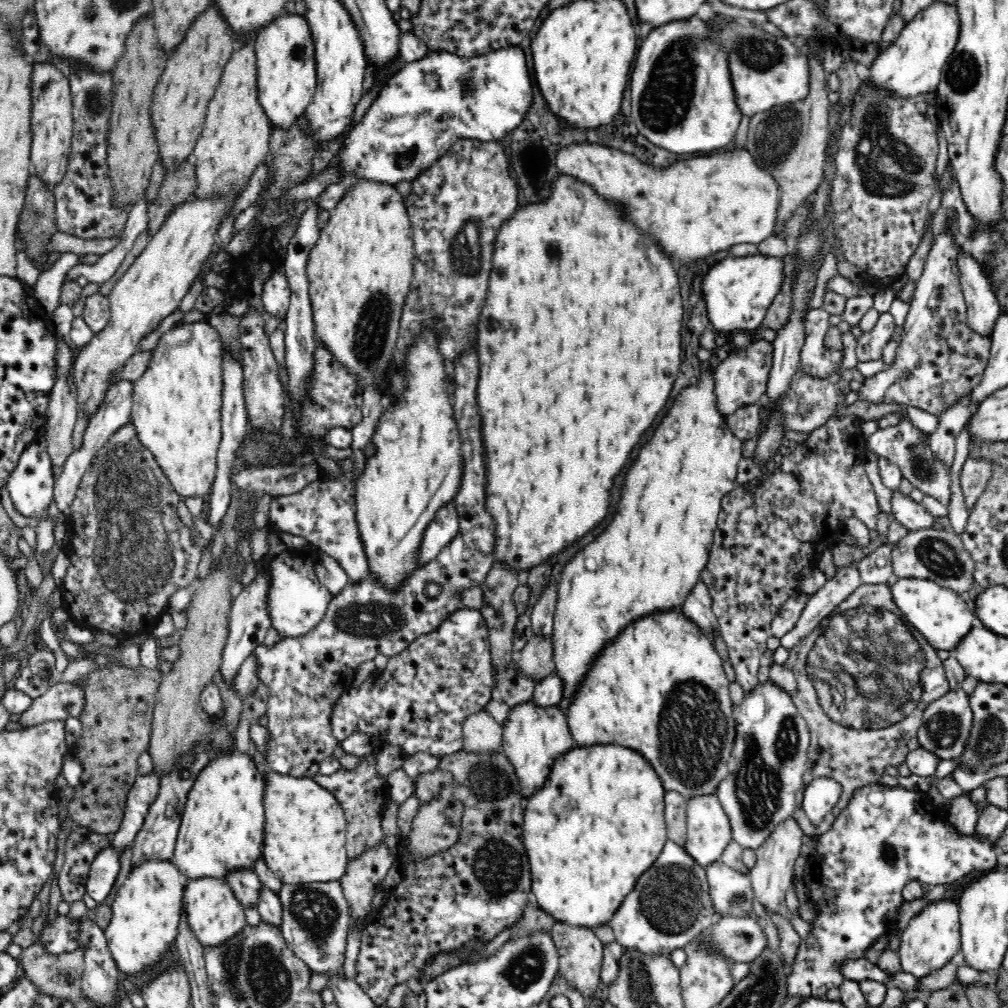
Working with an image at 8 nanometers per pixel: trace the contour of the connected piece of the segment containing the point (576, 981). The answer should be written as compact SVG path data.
M555 920L551 929L551 936L558 949L558 971L568 979L568 983L576 985L576 988L586 997L592 995L601 980L600 969L602 960L602 948L604 944L590 928L573 926L564 921Z

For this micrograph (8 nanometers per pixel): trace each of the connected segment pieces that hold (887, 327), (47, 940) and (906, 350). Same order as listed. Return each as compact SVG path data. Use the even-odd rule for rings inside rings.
M889 312L880 314L876 324L868 332L857 338L856 355L860 362L868 362L882 357L885 344L890 342L894 330L894 319Z
M60 916L53 926L45 924L44 931L40 937L40 943L54 955L62 955L78 949L78 927L79 920L68 923L65 916Z
M947 230L931 244L923 265L923 273L915 284L913 296L910 298L911 307L903 324L903 333L895 348L894 360L888 368L862 380L862 384L856 396L858 401L870 404L904 404L922 409L932 415L944 414L955 408L976 384L980 384L984 367L989 359L992 335L974 331L968 325L968 307L963 288L960 286L959 272L957 269L957 246L958 236L953 238Z

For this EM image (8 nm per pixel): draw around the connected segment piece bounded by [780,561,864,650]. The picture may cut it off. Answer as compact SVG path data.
M852 561L838 568L834 578L826 581L822 588L808 598L794 630L780 638L784 648L790 650L796 646L806 633L809 633L822 619L830 616L845 598L864 583L860 577L858 564L858 561Z

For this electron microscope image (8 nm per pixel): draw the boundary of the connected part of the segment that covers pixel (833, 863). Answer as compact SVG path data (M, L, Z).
M878 783L867 784L860 787L856 792L852 793L851 799L848 800L846 806L840 811L838 816L835 816L835 821L831 827L816 838L815 851L808 855L807 867L804 868L804 884L808 887L808 901L815 906L818 912L818 917L813 922L814 934L806 941L802 942L798 954L796 954L796 962L792 964L790 974L787 976L787 992L789 994L804 995L810 997L824 998L824 994L830 988L838 987L844 980L839 971L839 964L844 959L857 959L867 955L868 950L876 944L876 940L882 936L891 933L896 929L896 921L899 915L900 906L904 904L902 898L902 890L910 882L924 883L928 886L938 885L954 885L961 879L968 877L971 873L980 874L992 869L998 863L998 854L996 853L996 844L992 843L986 835L974 831L973 833L960 833L950 821L946 818L946 807L936 806L928 797L924 790L913 790L902 787L898 784L896 786L886 786Z

